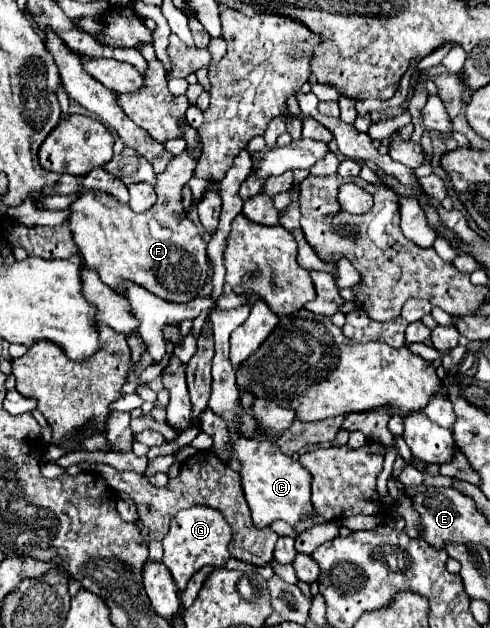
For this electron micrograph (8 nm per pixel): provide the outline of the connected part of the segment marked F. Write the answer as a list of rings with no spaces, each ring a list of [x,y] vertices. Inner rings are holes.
[[[189,147],[175,155],[167,169],[156,176],[157,201],[145,213],[135,213],[127,203],[115,203],[115,199],[107,199],[107,195],[95,195],[93,191],[81,189],[79,199],[71,205],[67,223],[85,267],[95,269],[101,281],[111,289],[119,289],[119,283],[131,281],[171,303],[195,299],[207,279],[207,243],[187,215],[183,219],[173,217],[183,209],[181,187],[193,177],[195,165],[197,157],[189,153]]]

